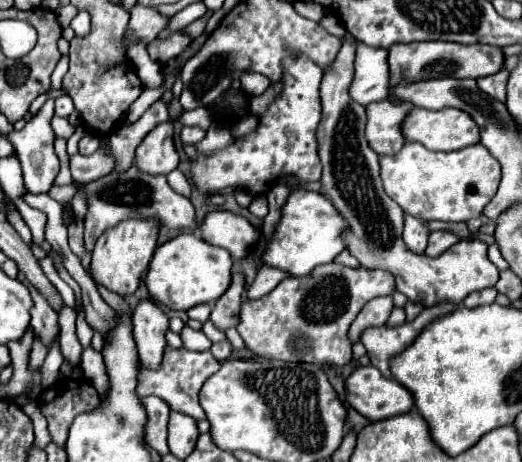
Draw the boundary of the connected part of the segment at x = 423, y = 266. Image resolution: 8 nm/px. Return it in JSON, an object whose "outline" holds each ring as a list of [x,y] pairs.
{"outline":[[[345,39],[337,59],[331,67],[325,69],[321,81],[323,111],[317,127],[317,145],[323,175],[319,181],[319,193],[325,195],[347,221],[347,229],[343,233],[345,247],[355,259],[359,259],[363,267],[385,269],[393,273],[397,291],[401,291],[409,301],[423,307],[433,307],[437,303],[459,305],[469,293],[493,287],[499,279],[499,271],[487,257],[487,245],[479,239],[459,241],[435,259],[411,253],[405,247],[401,239],[401,223],[405,213],[383,191],[379,157],[375,151],[369,149],[365,139],[365,107],[353,103],[347,95],[349,83],[353,79],[353,57],[355,45]]]}

